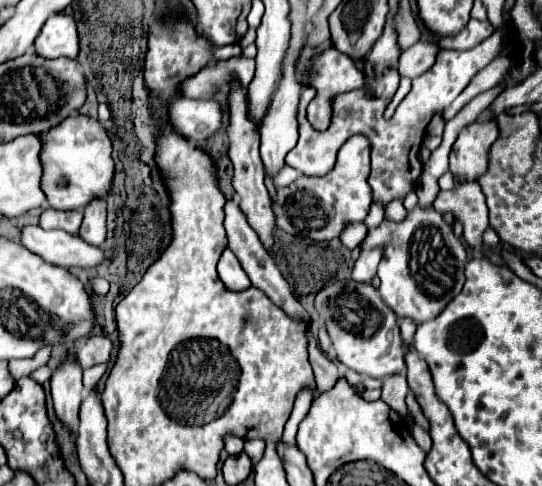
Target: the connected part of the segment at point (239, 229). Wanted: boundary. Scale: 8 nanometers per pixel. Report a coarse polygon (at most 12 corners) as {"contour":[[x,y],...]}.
{"contour":[[225,204],[229,248],[251,284],[289,316],[309,314],[293,296],[239,204]]}

